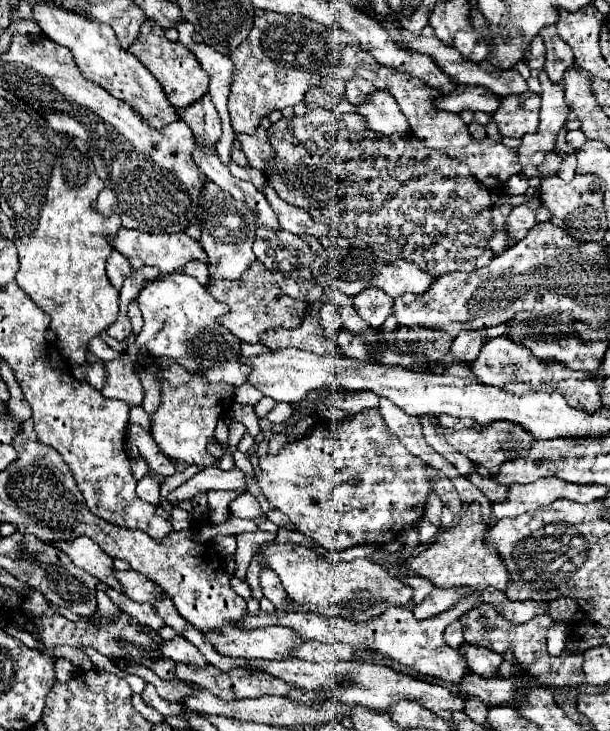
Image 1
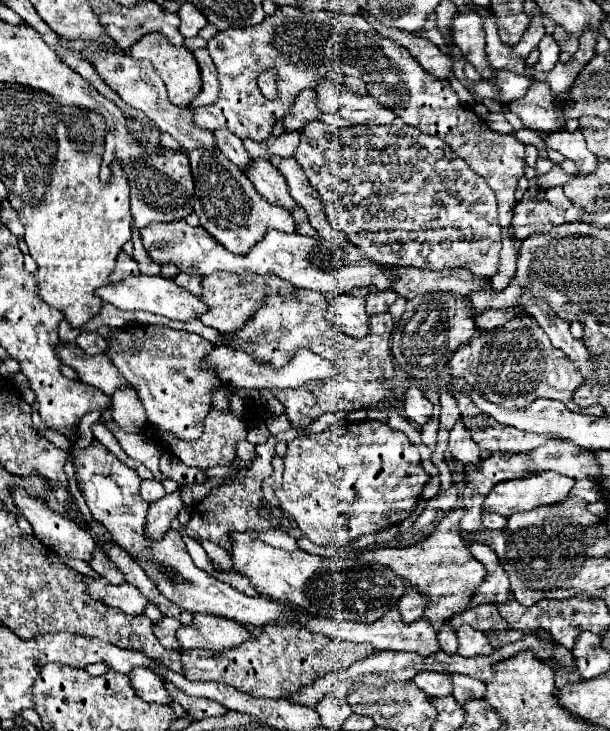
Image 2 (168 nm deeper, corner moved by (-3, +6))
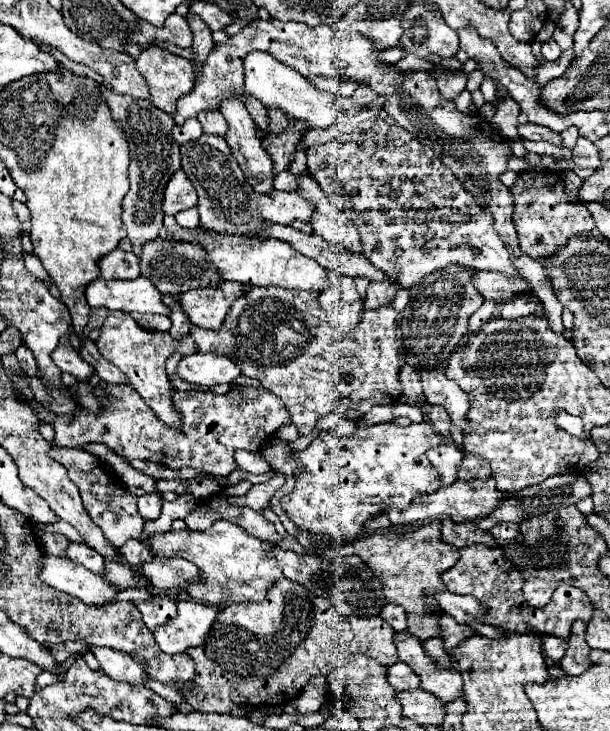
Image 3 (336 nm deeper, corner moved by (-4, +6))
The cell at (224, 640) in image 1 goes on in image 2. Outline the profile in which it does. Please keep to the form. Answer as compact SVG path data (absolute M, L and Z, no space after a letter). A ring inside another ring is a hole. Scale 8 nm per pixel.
M192 613L192 623L188 627L182 625L176 639L182 649L222 651L250 639L250 633L232 619Z

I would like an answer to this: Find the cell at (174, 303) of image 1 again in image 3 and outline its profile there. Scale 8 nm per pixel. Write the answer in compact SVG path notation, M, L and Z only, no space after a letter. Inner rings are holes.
M99 277L89 283L85 297L91 307L119 309L127 313L137 311L169 315L169 307L163 303L163 295L147 277L137 277L131 281L105 281Z

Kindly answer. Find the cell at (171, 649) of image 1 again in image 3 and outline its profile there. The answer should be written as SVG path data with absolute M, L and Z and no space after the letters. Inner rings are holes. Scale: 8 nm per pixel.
M171 597L149 599L147 603L135 603L143 615L143 623L149 631L155 631L161 625L167 625L177 617L177 603Z

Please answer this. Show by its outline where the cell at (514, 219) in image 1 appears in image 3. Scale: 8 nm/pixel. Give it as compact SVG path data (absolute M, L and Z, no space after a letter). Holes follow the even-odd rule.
M485 301L485 303L471 315L471 319L469 319L469 333L479 331L479 329L493 317L493 313L497 311L497 307L499 307L497 301Z

